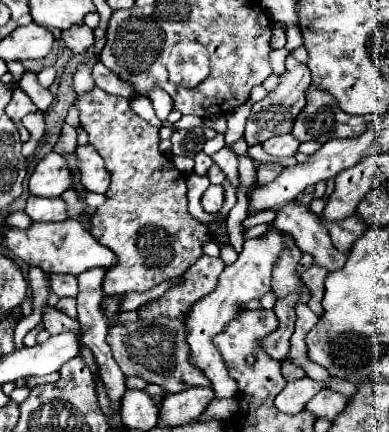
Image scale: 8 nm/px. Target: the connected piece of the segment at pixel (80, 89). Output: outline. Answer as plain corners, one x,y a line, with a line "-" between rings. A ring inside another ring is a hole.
94,54
88,62
78,64
78,70
74,74
74,90
76,90
76,94
86,94
88,90
96,88
94,78
92,78
92,66
94,66
96,60
98,60
98,54

